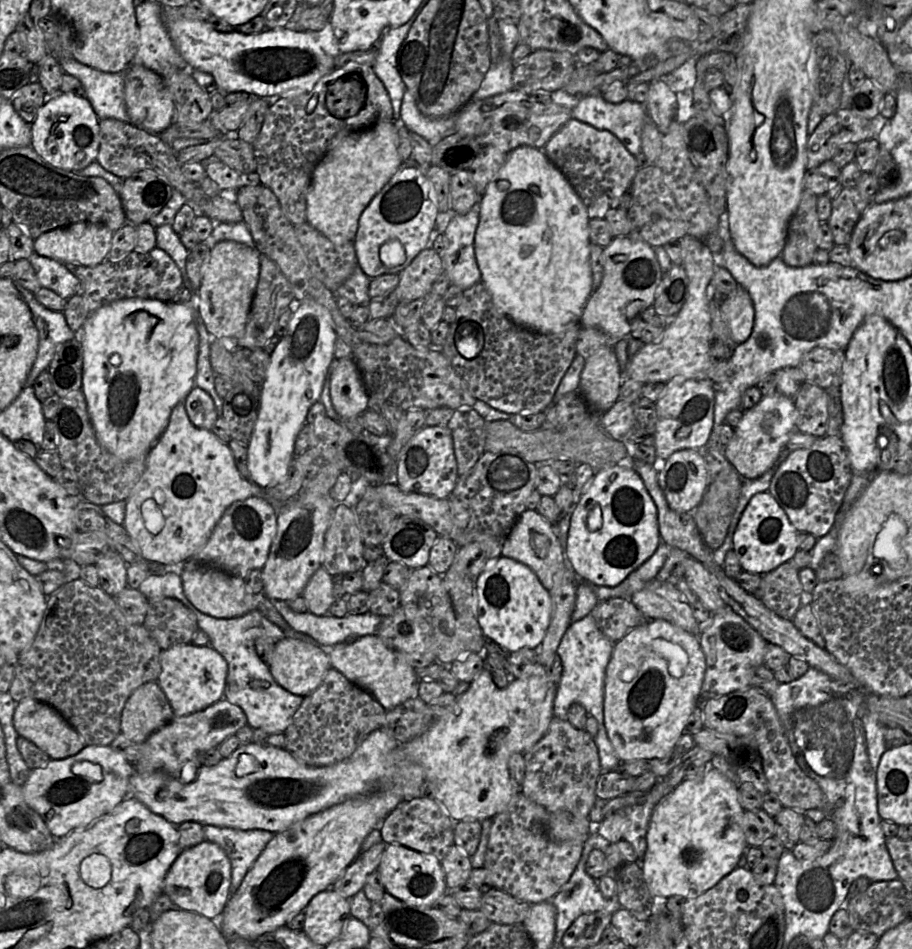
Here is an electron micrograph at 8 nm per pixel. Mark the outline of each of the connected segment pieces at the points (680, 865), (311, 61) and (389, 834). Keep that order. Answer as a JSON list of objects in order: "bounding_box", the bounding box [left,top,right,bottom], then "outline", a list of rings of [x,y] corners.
[{"bounding_box":[640,767,749,898],"outline":[[[709,767],[700,780],[683,780],[655,806],[647,835],[646,852],[640,861],[644,879],[653,896],[693,898],[715,886],[732,872],[749,847],[743,830],[745,810],[739,802],[737,784],[717,769]]]},{"bounding_box":[164,9,335,101],"outline":[[[165,9],[164,16],[170,37],[182,58],[191,69],[210,73],[223,93],[244,91],[252,96],[272,101],[275,98],[296,96],[311,91],[321,77],[335,67],[334,57],[327,54],[318,42],[319,32],[296,28],[265,29],[256,34],[219,32],[206,21],[172,17]]]},{"bounding_box":[378,798,455,861],"outline":[[[429,798],[401,801],[380,823],[378,828],[384,843],[399,844],[432,855],[439,861],[442,861],[454,845],[455,821],[439,804]]]}]

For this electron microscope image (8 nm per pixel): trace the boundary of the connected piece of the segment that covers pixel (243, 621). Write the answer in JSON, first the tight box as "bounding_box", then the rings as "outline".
{"bounding_box":[189,607,304,735],"outline":[[[189,607],[189,609],[196,616],[199,630],[209,637],[210,646],[227,662],[224,699],[243,710],[247,717],[247,724],[251,728],[261,728],[269,735],[284,733],[304,697],[292,694],[281,687],[273,678],[269,666],[255,651],[257,638],[270,637],[277,643],[285,637],[283,631],[258,610],[235,618],[214,618],[196,608]]]}

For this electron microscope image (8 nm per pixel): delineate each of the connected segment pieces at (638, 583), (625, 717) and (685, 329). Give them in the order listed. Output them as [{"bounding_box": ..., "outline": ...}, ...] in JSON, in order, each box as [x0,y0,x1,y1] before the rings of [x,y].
[{"bounding_box":[591,541,670,601],"outline":[[[661,541],[653,555],[617,586],[591,585],[597,599],[604,601],[616,597],[630,598],[655,578],[663,567],[670,549],[669,546]]]},{"bounding_box":[604,619,705,762],"outline":[[[663,619],[647,620],[614,644],[604,680],[604,721],[621,762],[663,758],[675,749],[690,715],[700,705],[705,670],[705,655],[698,636]]]},{"bounding_box":[624,235,717,384],"outline":[[[685,235],[679,239],[679,243],[681,248],[682,266],[688,278],[688,297],[673,319],[664,319],[669,321],[667,322],[667,326],[661,337],[653,343],[644,344],[643,347],[629,359],[624,370],[624,378],[631,378],[642,384],[652,382],[667,383],[678,376],[689,379],[703,379],[706,372],[716,361],[712,356],[712,346],[715,339],[710,326],[710,316],[705,292],[715,270],[717,258],[702,240],[695,237]]]}]

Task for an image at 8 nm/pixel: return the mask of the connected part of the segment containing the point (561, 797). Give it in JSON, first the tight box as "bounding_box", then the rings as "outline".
{"bounding_box":[521,716,602,818],"outline":[[[554,716],[544,736],[524,752],[523,756],[526,769],[521,786],[522,794],[545,807],[549,813],[568,811],[575,817],[589,818],[590,811],[597,801],[596,785],[602,770],[597,745],[586,729],[575,728],[568,719]]]}

